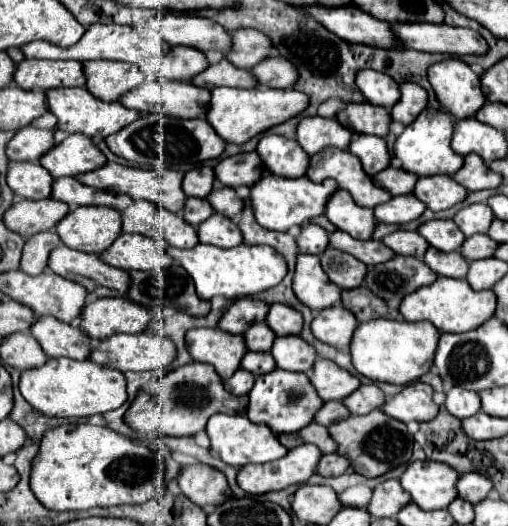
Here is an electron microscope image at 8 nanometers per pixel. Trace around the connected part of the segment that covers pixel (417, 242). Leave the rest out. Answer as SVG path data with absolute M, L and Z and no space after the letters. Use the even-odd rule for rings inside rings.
M395 231L383 239L387 247L391 247L397 255L413 255L423 259L429 243L415 231Z

